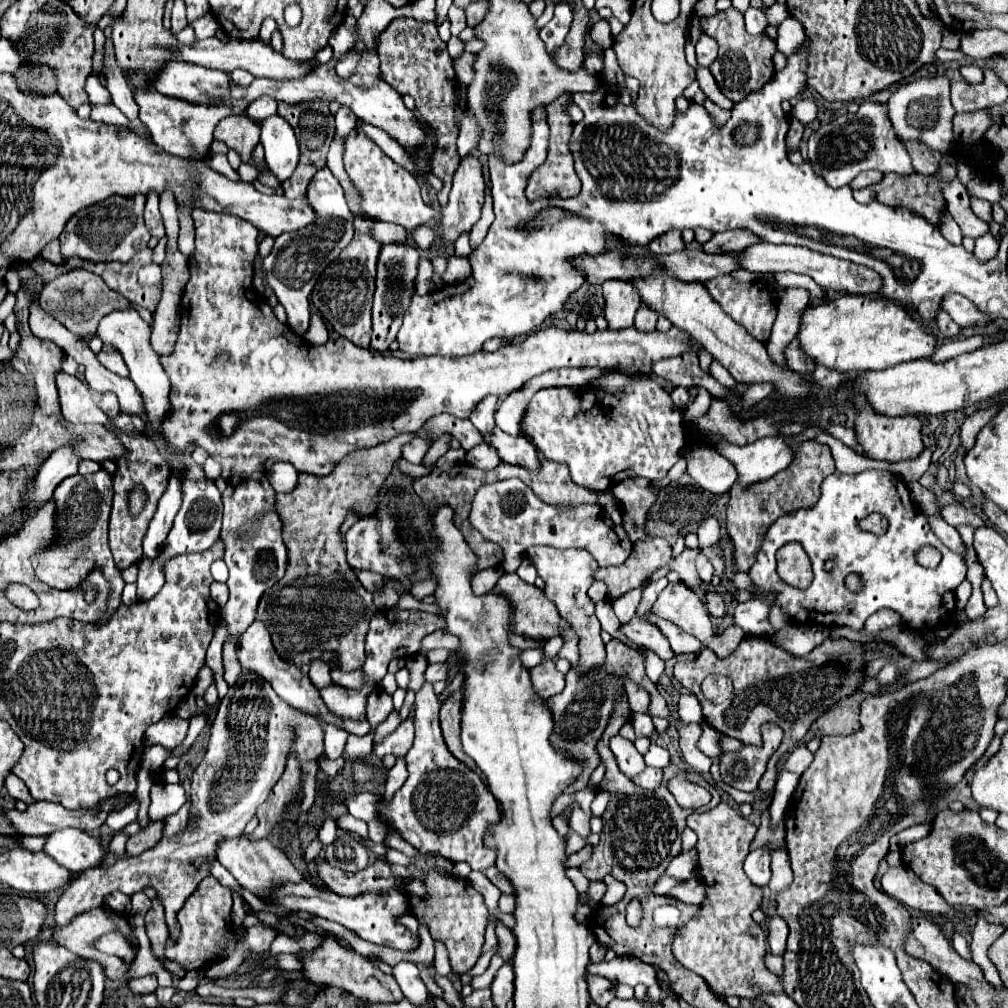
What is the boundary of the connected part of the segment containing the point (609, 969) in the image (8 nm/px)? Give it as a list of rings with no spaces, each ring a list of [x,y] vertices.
[[[615,957],[609,963],[590,962],[587,972],[591,975],[603,975],[613,983],[625,983],[631,987],[635,987],[637,983],[643,983],[647,987],[657,983],[655,969],[633,957]]]

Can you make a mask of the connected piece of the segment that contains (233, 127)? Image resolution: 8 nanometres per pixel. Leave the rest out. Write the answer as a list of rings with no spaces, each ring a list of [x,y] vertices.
[[[245,115],[225,117],[215,129],[215,139],[221,139],[227,147],[235,149],[243,163],[255,165],[259,171],[265,169],[263,161],[253,159],[253,149],[259,143],[259,125],[249,121]]]

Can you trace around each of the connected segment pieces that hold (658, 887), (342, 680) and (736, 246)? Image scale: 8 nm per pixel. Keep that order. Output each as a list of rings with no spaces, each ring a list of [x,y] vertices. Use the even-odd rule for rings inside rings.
[[[664,875],[655,883],[653,893],[657,895],[663,895],[671,890],[675,885],[680,883],[682,883],[682,881]]]
[[[333,669],[330,672],[332,681],[346,689],[360,689],[363,685],[363,672],[357,669],[351,672],[343,672],[340,669]]]
[[[735,229],[735,231],[725,231],[725,233],[715,233],[705,245],[703,251],[709,255],[719,255],[719,253],[737,253],[741,249],[747,249],[749,245],[759,243],[759,239],[745,231],[745,229]]]

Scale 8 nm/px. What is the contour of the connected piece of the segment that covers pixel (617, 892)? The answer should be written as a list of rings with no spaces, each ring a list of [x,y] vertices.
[[[605,875],[603,883],[607,885],[607,891],[605,891],[603,899],[601,899],[601,905],[615,905],[617,901],[623,899],[623,895],[625,895],[625,885],[623,885],[621,881],[613,879],[611,875]]]

